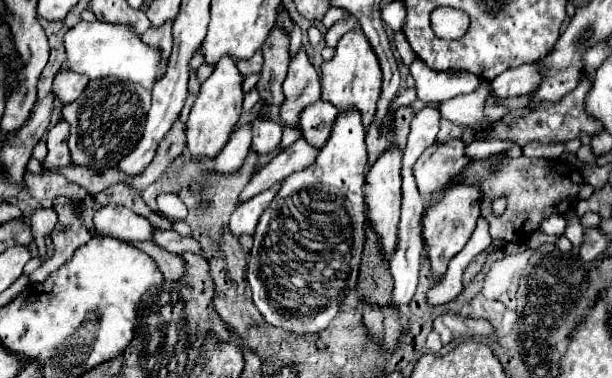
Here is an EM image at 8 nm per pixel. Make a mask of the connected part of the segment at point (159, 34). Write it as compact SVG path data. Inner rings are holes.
M165 21L163 25L159 25L159 27L149 27L149 29L143 33L143 39L147 39L147 43L151 43L153 47L159 47L159 49L163 51L163 67L165 67L165 63L167 63L167 55L171 53L171 45L173 45L171 25L173 25L173 21Z

